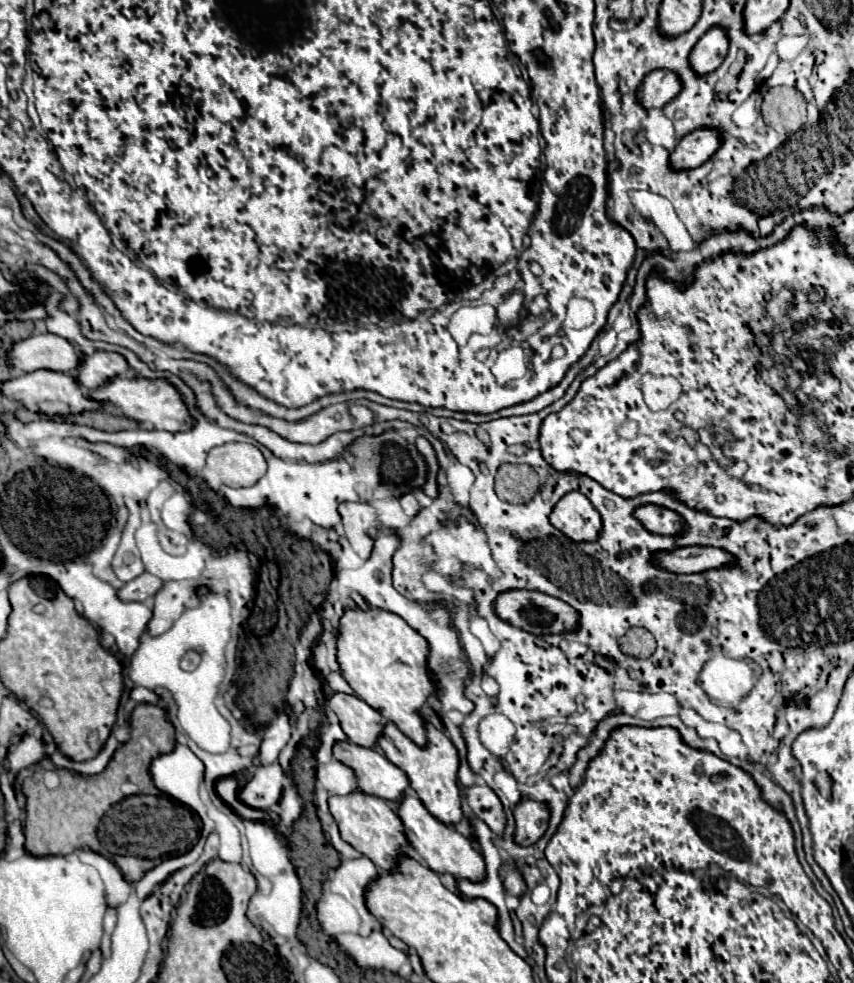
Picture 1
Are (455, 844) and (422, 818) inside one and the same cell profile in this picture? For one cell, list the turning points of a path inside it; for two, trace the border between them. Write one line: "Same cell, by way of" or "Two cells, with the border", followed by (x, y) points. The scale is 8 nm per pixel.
Same cell, by way of (438, 836)

